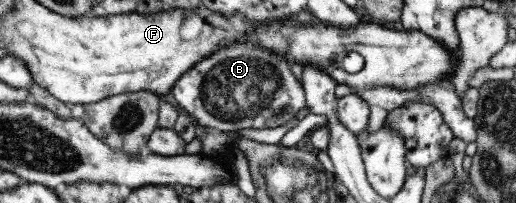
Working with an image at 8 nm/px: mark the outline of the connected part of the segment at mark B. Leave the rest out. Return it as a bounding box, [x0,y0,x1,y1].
[171,42,305,132]

